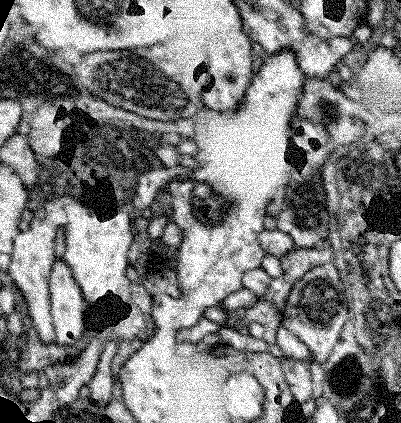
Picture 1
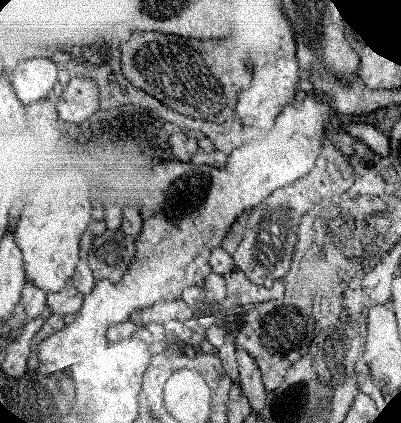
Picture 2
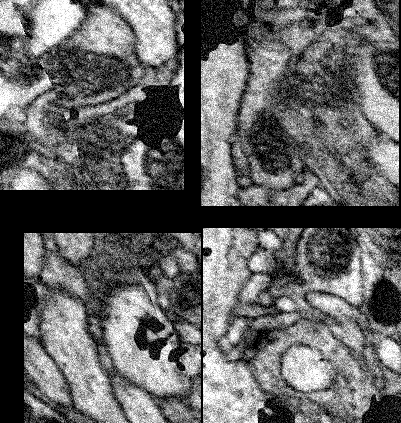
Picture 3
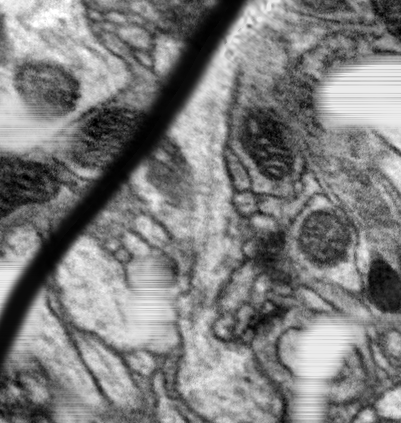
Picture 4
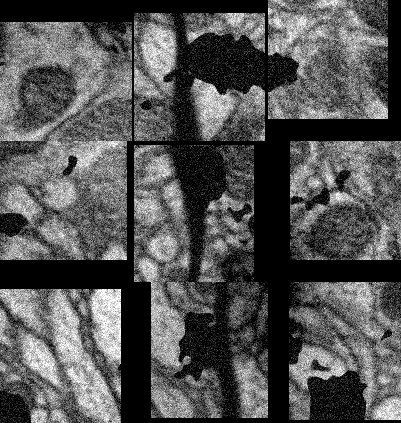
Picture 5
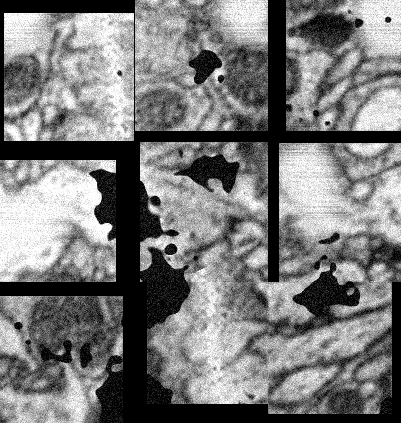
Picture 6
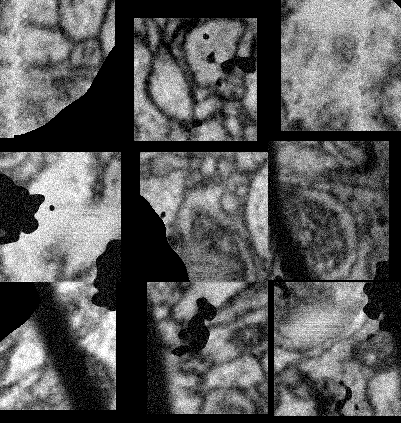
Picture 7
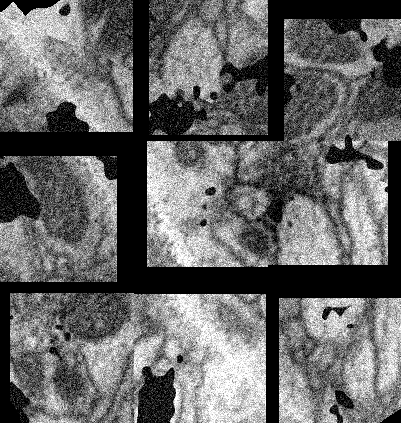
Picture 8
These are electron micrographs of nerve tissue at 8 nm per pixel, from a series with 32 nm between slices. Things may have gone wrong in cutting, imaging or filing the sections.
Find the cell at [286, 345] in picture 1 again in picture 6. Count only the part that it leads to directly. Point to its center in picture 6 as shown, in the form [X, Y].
[351, 59]

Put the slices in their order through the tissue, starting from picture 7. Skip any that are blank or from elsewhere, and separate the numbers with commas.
7, 8, 5, 6, 4, 2, 3, 1

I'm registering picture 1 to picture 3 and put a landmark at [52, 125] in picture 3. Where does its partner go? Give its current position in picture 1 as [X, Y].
[96, 82]

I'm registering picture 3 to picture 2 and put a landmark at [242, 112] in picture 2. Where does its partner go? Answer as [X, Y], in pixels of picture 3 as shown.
[147, 59]

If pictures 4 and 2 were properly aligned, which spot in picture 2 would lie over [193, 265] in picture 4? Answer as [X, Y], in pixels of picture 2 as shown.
[137, 265]

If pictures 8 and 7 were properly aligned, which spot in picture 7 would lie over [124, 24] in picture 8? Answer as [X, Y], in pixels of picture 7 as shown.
[210, 235]

